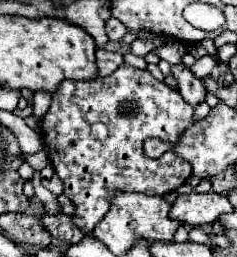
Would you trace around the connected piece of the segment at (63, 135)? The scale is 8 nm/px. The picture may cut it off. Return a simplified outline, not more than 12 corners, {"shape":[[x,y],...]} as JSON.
{"shape":[[121,64],[63,80],[41,120],[49,162],[91,234],[115,190],[163,196],[191,166],[175,88]]}

